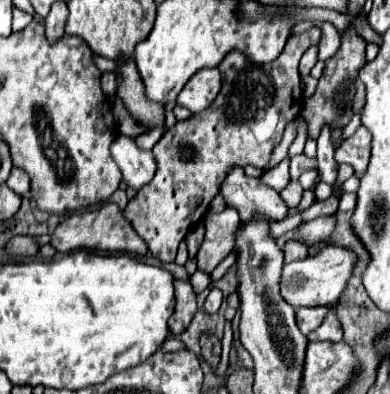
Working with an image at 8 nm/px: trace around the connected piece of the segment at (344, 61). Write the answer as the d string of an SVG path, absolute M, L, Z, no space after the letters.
M356 33L350 35L350 37L346 35L338 53L326 61L324 73L318 81L318 87L316 87L314 95L304 99L304 109L300 111L300 117L304 117L304 121L308 125L308 139L318 139L324 125L328 125L330 131L332 129L344 129L348 125L348 121L352 119L352 115L354 115L352 101L354 101L354 95L356 95L358 71L362 69L362 63L366 63L364 61L364 51L366 51L364 39L360 39Z

